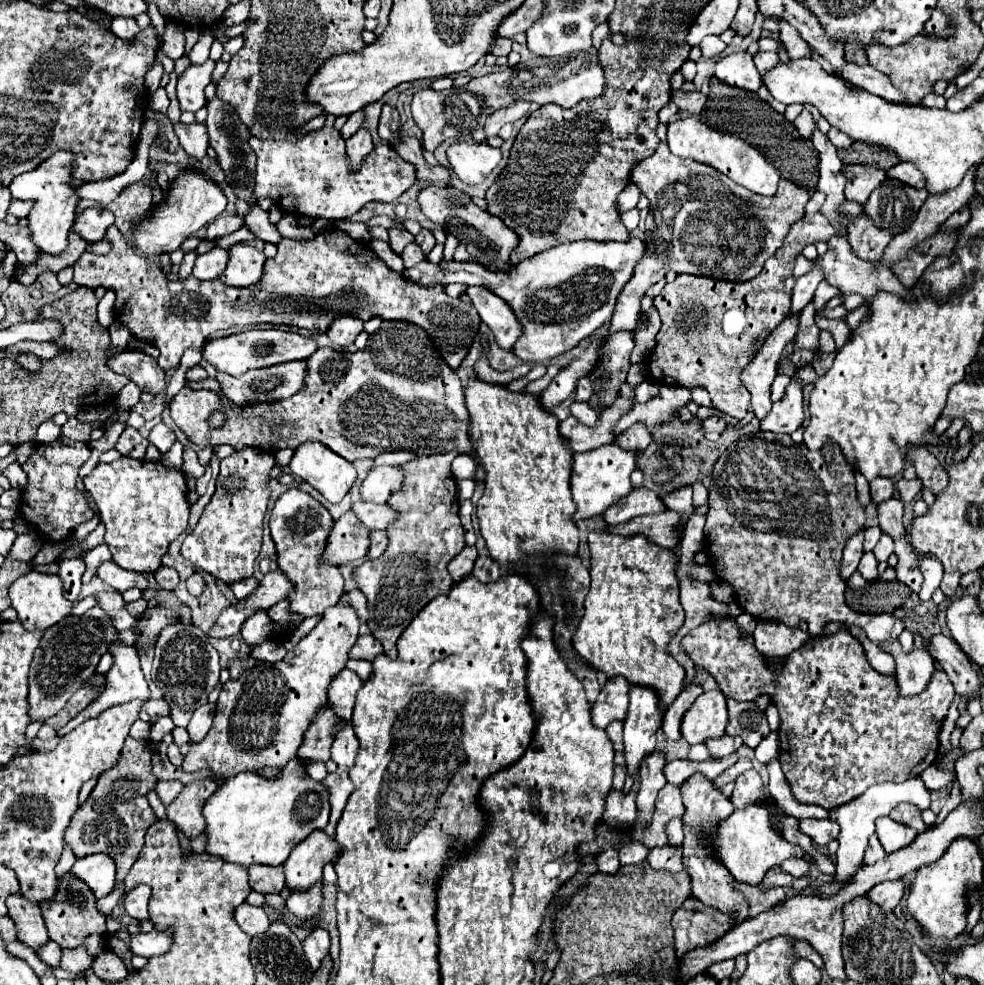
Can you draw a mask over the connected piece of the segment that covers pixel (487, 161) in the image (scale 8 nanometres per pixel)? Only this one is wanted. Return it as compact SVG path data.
M454 143L448 147L448 161L450 161L450 171L466 185L478 185L484 181L486 175L492 173L492 169L500 163L500 149L492 149L486 143Z

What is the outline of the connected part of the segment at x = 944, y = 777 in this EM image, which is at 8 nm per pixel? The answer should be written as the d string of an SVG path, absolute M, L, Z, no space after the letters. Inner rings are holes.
M930 765L928 769L924 769L924 771L920 773L920 779L922 779L922 783L924 783L926 789L934 791L934 789L940 789L940 787L944 787L944 785L950 785L952 779L954 779L954 777L950 777L950 775L952 775L952 773L944 773L940 767Z

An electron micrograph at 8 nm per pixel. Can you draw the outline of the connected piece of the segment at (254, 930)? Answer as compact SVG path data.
M242 903L240 907L236 907L234 919L240 925L240 929L244 933L248 933L250 937L264 933L270 927L270 919L268 919L264 907L254 907L248 903Z

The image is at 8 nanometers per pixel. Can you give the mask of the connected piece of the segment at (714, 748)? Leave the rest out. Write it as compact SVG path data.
M724 735L724 737L714 739L714 741L706 741L706 747L708 747L708 753L710 753L712 759L720 759L724 755L730 755L740 745L742 745L742 739L740 737L730 737L730 735Z

